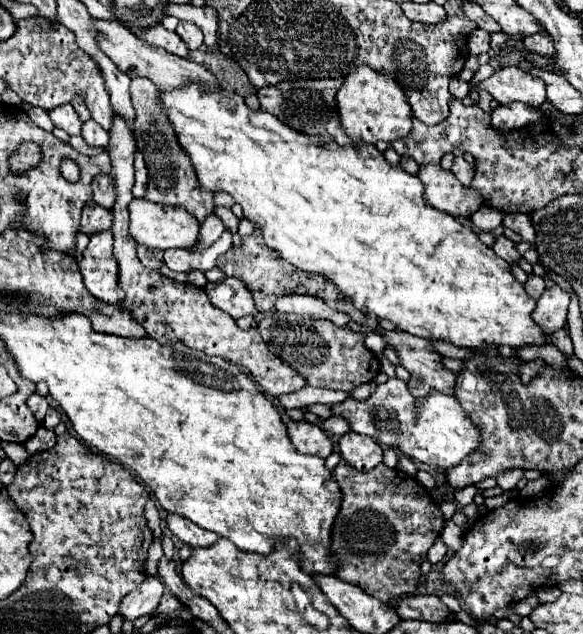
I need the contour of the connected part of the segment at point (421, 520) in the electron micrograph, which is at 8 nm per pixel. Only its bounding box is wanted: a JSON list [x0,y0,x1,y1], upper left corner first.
[331,461,445,603]

